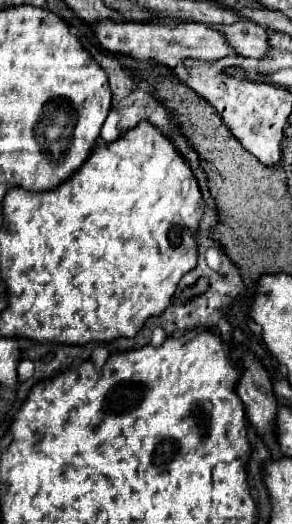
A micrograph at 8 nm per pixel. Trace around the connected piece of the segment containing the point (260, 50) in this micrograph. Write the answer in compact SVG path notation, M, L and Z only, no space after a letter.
M234 23L234 25L218 25L220 31L226 33L230 45L236 49L236 55L264 59L272 47L264 27L254 23Z

